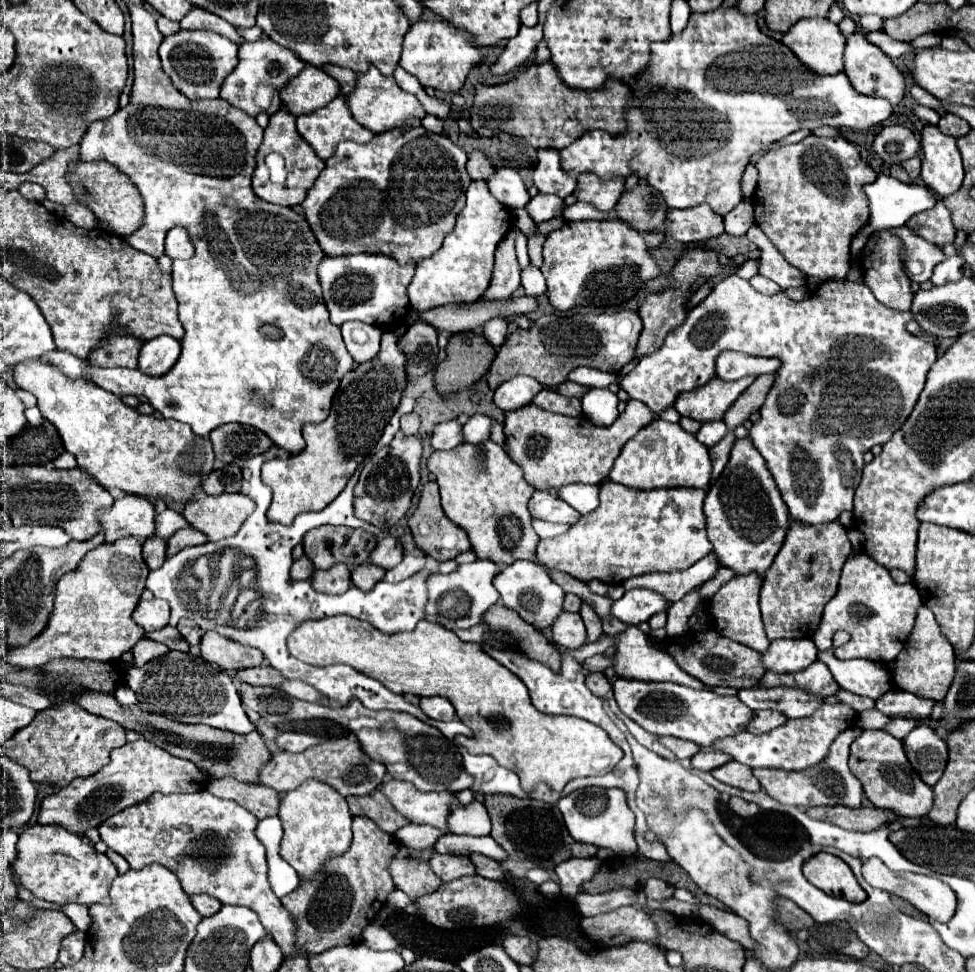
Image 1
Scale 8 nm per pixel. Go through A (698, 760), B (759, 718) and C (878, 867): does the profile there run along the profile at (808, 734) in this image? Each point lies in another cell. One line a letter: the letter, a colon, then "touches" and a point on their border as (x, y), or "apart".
A: touches (722, 751)
B: touches (767, 731)
C: apart

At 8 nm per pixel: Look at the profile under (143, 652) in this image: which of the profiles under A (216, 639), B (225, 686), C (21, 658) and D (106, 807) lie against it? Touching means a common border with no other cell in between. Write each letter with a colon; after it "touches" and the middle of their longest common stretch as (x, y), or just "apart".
A: apart
B: touches (150, 660)
C: touches (136, 643)
D: apart

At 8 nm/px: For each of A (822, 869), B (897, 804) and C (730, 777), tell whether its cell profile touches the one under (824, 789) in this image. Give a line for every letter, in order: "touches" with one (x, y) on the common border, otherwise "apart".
A: apart
B: touches (855, 775)
C: touches (756, 777)

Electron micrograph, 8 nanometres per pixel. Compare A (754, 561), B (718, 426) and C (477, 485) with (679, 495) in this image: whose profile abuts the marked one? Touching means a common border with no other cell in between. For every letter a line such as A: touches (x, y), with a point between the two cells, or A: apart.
A: touches (706, 522)
B: apart
C: touches (534, 550)

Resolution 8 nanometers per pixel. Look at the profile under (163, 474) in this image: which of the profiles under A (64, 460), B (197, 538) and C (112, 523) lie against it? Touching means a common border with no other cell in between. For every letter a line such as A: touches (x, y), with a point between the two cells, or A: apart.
A: touches (72, 455)
B: apart
C: touches (140, 496)

